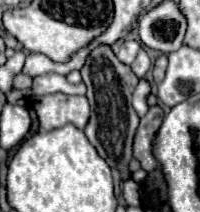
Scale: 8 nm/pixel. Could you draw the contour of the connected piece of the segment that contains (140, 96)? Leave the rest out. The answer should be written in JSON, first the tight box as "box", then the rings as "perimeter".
{"box":[133,80,151,118],"perimeter":[[[139,80],[137,88],[135,88],[135,92],[133,92],[133,108],[135,108],[135,112],[137,112],[139,118],[145,116],[145,112],[149,110],[149,106],[147,106],[147,96],[149,96],[149,92],[151,92],[149,82],[147,82],[147,80]]]}

